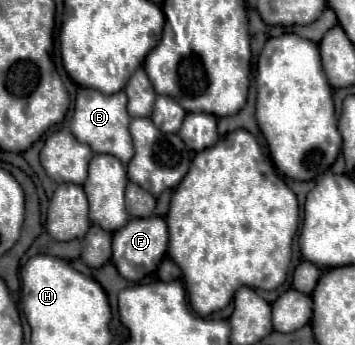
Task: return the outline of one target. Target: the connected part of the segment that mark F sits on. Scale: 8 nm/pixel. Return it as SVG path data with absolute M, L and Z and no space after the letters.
M150 216L150 218L130 218L124 228L114 232L114 242L112 242L112 262L116 264L118 272L132 282L138 282L152 272L156 272L158 264L166 256L166 246L168 246L168 226L166 220L160 216Z

